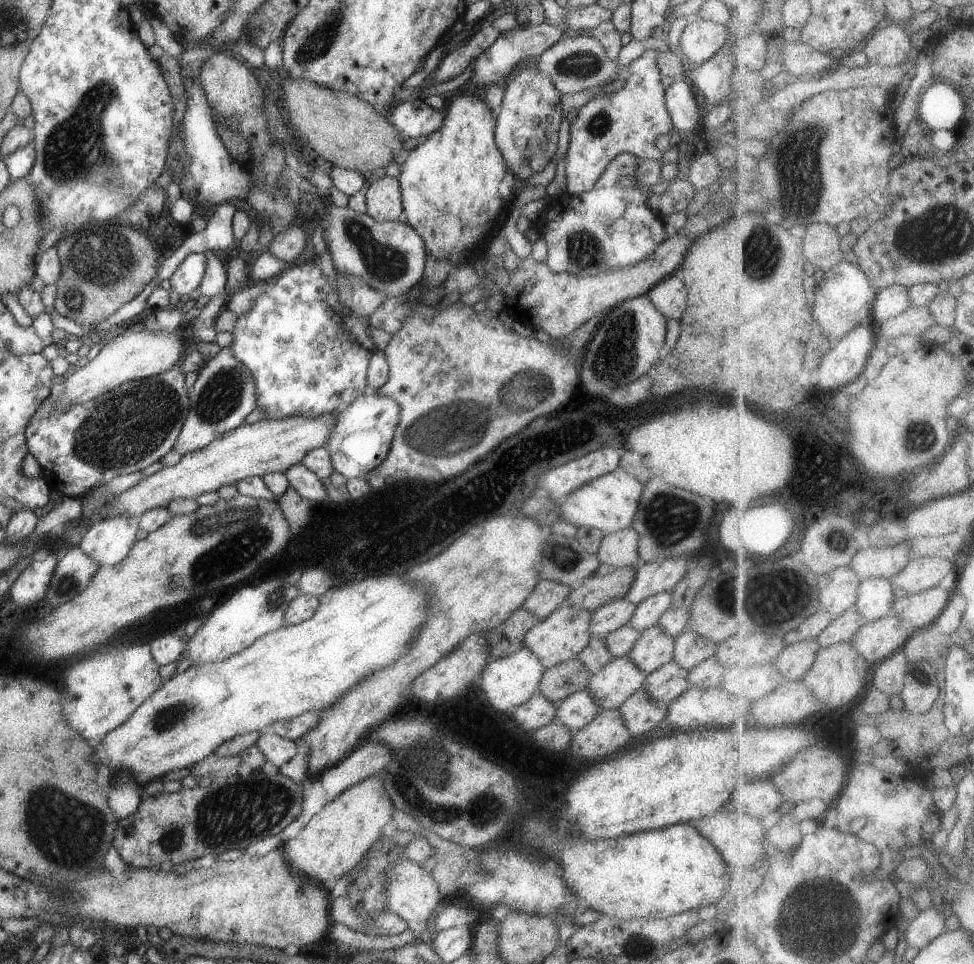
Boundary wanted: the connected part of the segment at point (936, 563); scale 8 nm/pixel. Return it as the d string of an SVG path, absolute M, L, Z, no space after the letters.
M922 558L913 560L902 574L894 576L896 584L915 595L940 586L940 582L955 570L954 562L946 558Z

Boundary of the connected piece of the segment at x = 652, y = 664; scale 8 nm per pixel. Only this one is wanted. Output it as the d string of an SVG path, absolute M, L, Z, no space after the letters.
M654 625L641 632L628 658L632 659L640 670L649 674L674 660L674 647L675 639L664 632L661 626Z

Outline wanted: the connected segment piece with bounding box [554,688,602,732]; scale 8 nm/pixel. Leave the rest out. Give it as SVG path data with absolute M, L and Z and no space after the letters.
M588 688L576 691L566 700L558 704L557 715L554 722L567 726L575 732L584 728L602 710L592 698Z

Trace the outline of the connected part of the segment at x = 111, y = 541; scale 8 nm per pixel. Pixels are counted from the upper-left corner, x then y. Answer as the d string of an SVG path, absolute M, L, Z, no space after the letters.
M106 517L88 528L79 542L79 547L100 566L112 566L128 556L136 542L138 529L139 517Z

